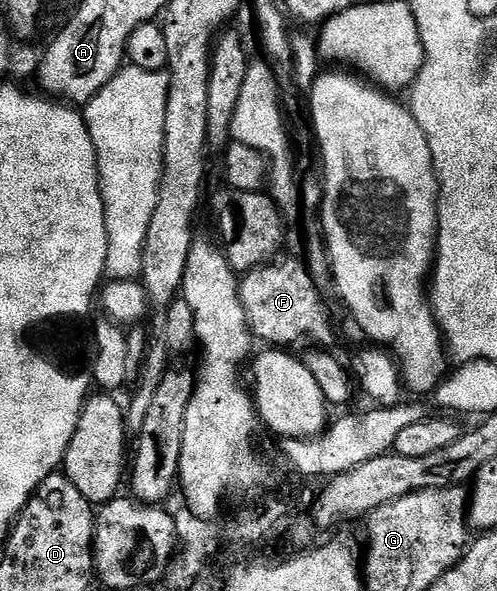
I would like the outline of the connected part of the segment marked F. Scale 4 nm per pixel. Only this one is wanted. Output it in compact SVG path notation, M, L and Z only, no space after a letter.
M276 258L242 276L239 300L247 314L247 325L252 336L256 340L264 339L267 342L264 344L275 349L291 349L294 343L303 343L306 339L316 348L330 348L335 339L335 327L323 300L324 292L316 285L302 258L283 258Z

